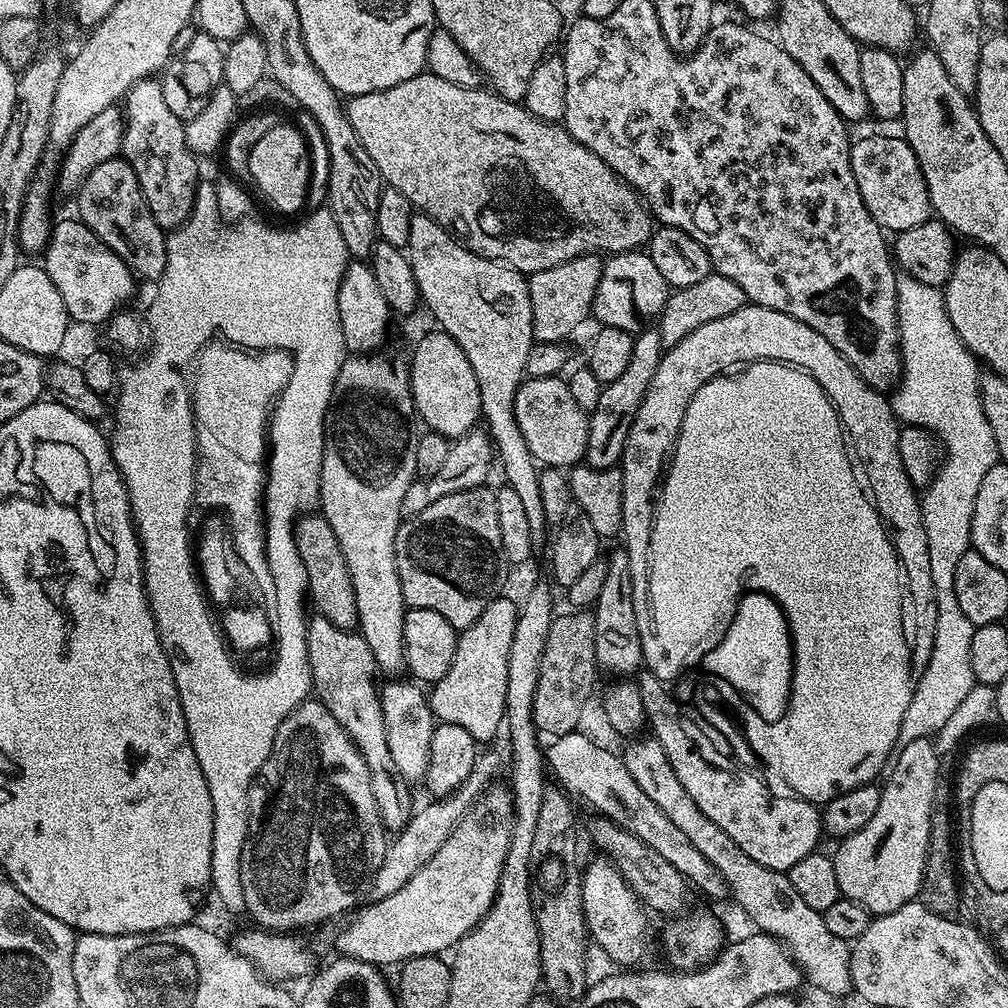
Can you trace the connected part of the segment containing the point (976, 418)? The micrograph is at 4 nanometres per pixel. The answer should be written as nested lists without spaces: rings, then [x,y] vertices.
[[[901,275],[896,282],[896,317],[898,318],[898,330],[900,331],[902,382],[896,385],[890,396],[892,413],[901,425],[925,428],[927,432],[931,432],[936,437],[939,447],[943,452],[942,463],[937,467],[936,475],[933,476],[931,484],[923,489],[922,499],[920,501],[920,513],[922,514],[924,529],[926,530],[926,546],[930,554],[930,582],[934,586],[934,594],[936,595],[936,637],[934,638],[934,642],[938,642],[938,654],[940,654],[940,648],[944,650],[944,596],[952,596],[952,593],[954,593],[954,573],[958,571],[958,561],[961,560],[962,554],[966,554],[970,550],[974,502],[978,502],[978,489],[982,487],[982,478],[986,478],[986,470],[990,470],[997,464],[1000,460],[1000,455],[998,454],[998,446],[994,442],[994,430],[990,430],[990,422],[986,422],[986,414],[982,410],[982,402],[980,401],[981,369],[978,367],[978,361],[973,356],[972,351],[965,346],[962,338],[958,338],[958,330],[954,330],[954,322],[950,322],[950,314],[944,305],[943,291],[934,286],[926,286],[922,282],[918,282],[909,276]]]

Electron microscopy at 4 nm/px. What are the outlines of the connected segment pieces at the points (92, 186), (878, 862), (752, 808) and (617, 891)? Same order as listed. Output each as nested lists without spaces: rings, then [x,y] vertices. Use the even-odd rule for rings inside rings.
[[[123,158],[94,166],[94,170],[90,170],[88,177],[80,184],[78,199],[79,219],[94,230],[94,234],[98,234],[98,238],[102,238],[102,242],[106,242],[106,246],[110,246],[110,250],[122,258],[122,262],[126,262],[133,276],[141,281],[158,281],[166,266],[166,232],[158,226],[158,222],[154,222],[154,214],[150,214],[146,206],[146,198],[132,167]]]
[[[918,738],[914,742],[906,742],[898,751],[898,767],[894,769],[894,774],[890,774],[883,781],[880,789],[880,801],[878,802],[878,810],[874,814],[874,818],[870,818],[870,822],[866,822],[866,826],[862,830],[855,832],[853,836],[845,836],[839,841],[840,844],[836,848],[836,852],[831,853],[834,862],[834,874],[838,877],[838,886],[840,887],[840,895],[845,900],[853,900],[858,902],[873,917],[885,916],[894,910],[898,910],[902,906],[913,903],[919,897],[920,887],[922,886],[922,878],[924,877],[924,863],[928,857],[928,839],[930,838],[930,830],[932,829],[932,803],[934,802],[934,790],[937,784],[941,783],[940,776],[940,760],[941,753],[937,752],[935,743],[929,738]]]
[[[645,671],[643,673],[644,677],[638,680],[640,685],[640,697],[642,698],[642,706],[644,707],[644,714],[647,720],[647,723],[652,724],[652,730],[650,730],[651,735],[656,738],[658,742],[661,743],[662,749],[666,752],[666,758],[669,759],[671,766],[674,768],[675,774],[678,776],[680,782],[682,782],[682,786],[686,788],[688,794],[690,794],[690,798],[697,803],[698,809],[710,820],[710,822],[714,822],[714,825],[718,826],[719,829],[724,830],[726,834],[730,836],[738,844],[739,849],[742,850],[743,853],[748,854],[750,858],[758,862],[761,866],[769,867],[770,870],[787,873],[790,870],[790,866],[794,866],[794,862],[802,862],[802,858],[806,858],[811,854],[811,852],[817,851],[818,845],[816,844],[819,840],[822,840],[822,812],[817,805],[811,804],[809,800],[800,800],[797,796],[791,794],[777,794],[772,791],[771,787],[763,779],[760,780],[755,776],[752,772],[735,772],[732,768],[723,768],[720,764],[715,764],[714,761],[711,760],[710,757],[707,756],[707,751],[701,750],[695,742],[692,741],[692,733],[689,731],[687,727],[682,728],[682,708],[681,705],[676,705],[676,700],[674,697],[668,693],[669,685],[665,683],[665,681],[659,680],[654,673],[650,671]]]
[[[607,858],[592,860],[582,872],[582,906],[588,924],[589,937],[616,963],[632,970],[639,960],[652,952],[652,936],[648,933],[648,916],[645,905],[636,899],[634,890]]]

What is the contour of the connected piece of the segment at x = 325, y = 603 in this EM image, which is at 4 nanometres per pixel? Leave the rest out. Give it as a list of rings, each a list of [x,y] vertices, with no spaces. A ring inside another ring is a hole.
[[[305,514],[296,522],[296,545],[298,558],[302,558],[302,566],[306,566],[307,599],[311,607],[313,604],[319,615],[330,618],[334,626],[355,629],[358,624],[358,606],[354,602],[354,582],[350,582],[350,566],[346,566],[346,554],[342,554],[342,546],[338,538],[334,538],[334,526],[330,526],[322,514]]]

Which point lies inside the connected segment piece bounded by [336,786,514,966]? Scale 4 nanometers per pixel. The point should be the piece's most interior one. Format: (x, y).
(451, 894)

